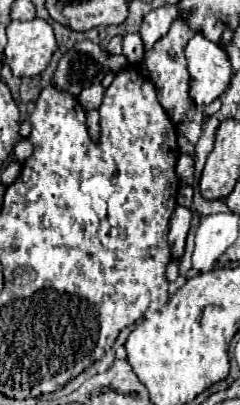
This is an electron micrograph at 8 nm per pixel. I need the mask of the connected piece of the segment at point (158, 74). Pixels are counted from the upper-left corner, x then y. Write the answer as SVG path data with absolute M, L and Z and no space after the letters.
M174 20L174 24L170 26L168 34L164 38L160 38L150 50L148 54L144 56L144 64L148 68L148 74L152 78L152 82L156 84L158 88L158 98L160 98L160 104L168 110L168 114L172 116L172 120L176 124L180 124L180 120L184 118L184 112L188 108L188 102L190 102L190 74L186 70L186 58L184 58L184 48L188 44L188 40L194 36L196 32L182 20Z

